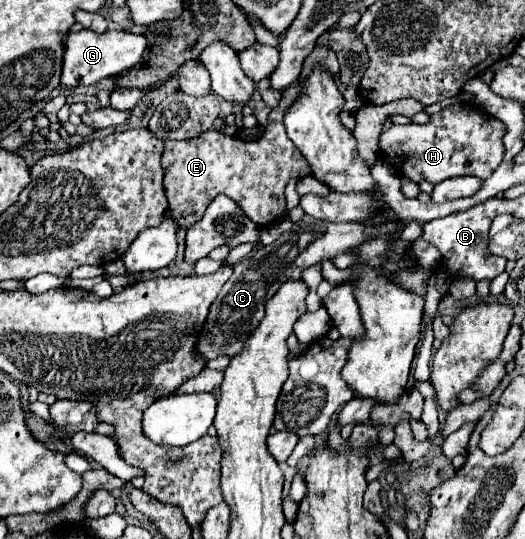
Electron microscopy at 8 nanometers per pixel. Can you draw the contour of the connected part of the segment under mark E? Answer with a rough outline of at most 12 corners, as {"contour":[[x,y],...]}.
{"contour":[[282,93],[256,141],[212,131],[166,141],[170,215],[188,229],[220,193],[260,227],[310,175],[286,137]]}

